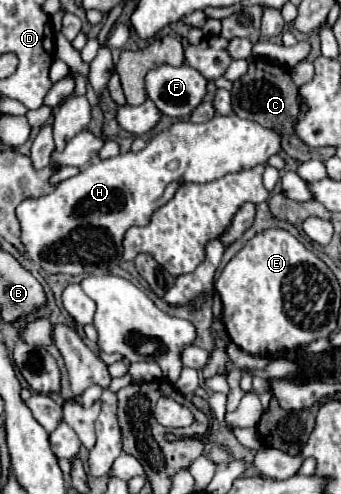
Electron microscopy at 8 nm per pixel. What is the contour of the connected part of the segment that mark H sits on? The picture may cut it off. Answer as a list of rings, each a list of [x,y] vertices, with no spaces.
[[[235,114],[215,116],[205,124],[175,122],[169,130],[159,132],[141,152],[127,152],[105,160],[95,160],[77,176],[63,180],[53,192],[41,198],[27,198],[17,206],[21,224],[21,244],[27,258],[47,274],[101,274],[113,270],[123,254],[123,234],[129,226],[145,226],[151,214],[167,204],[183,182],[211,182],[229,172],[239,172],[263,164],[273,154],[281,152],[281,132],[263,128],[253,120],[243,120]]]

